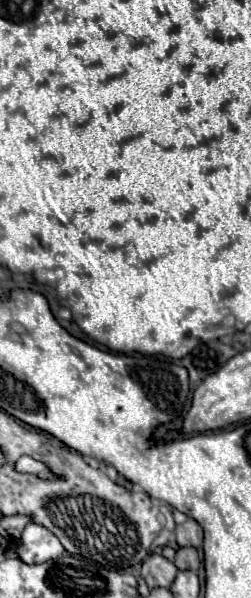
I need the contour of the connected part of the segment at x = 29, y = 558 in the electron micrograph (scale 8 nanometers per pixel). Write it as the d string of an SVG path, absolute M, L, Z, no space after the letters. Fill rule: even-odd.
M26 524L22 538L18 540L20 560L26 564L40 564L64 554L64 546L58 538L38 524Z

